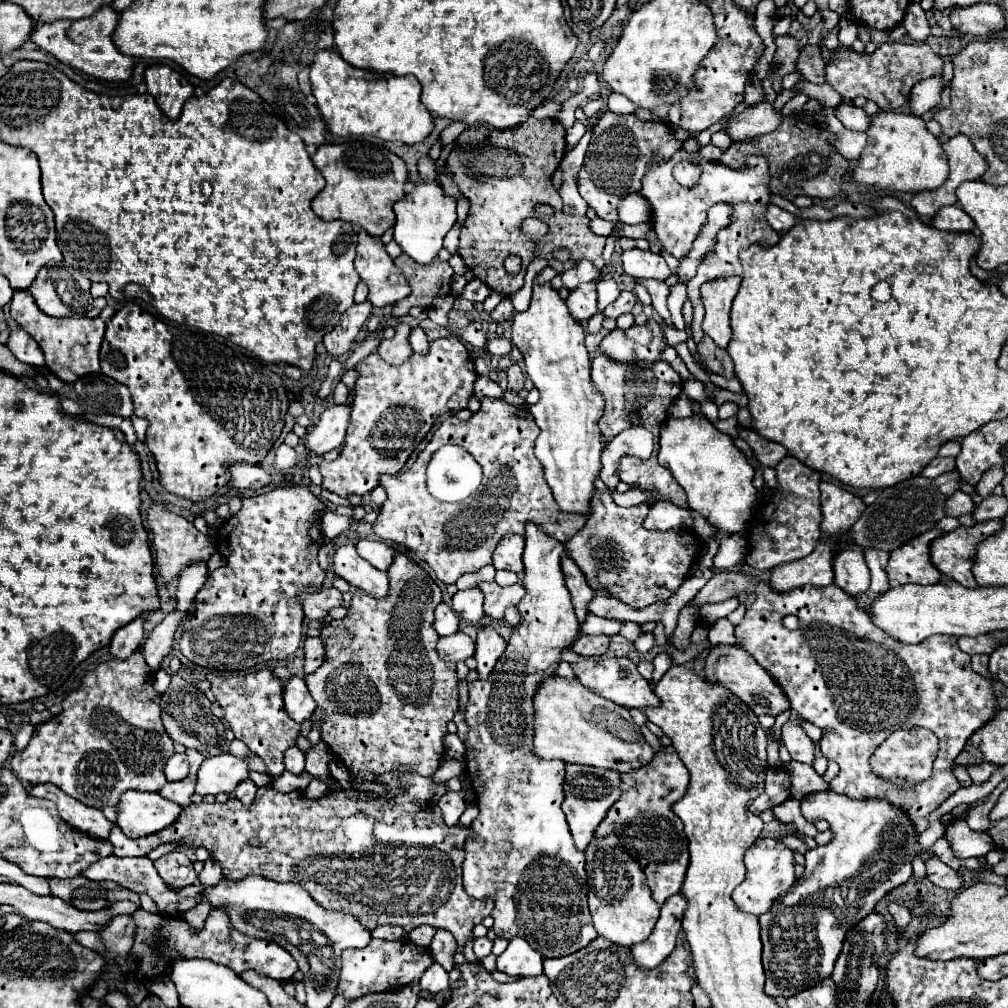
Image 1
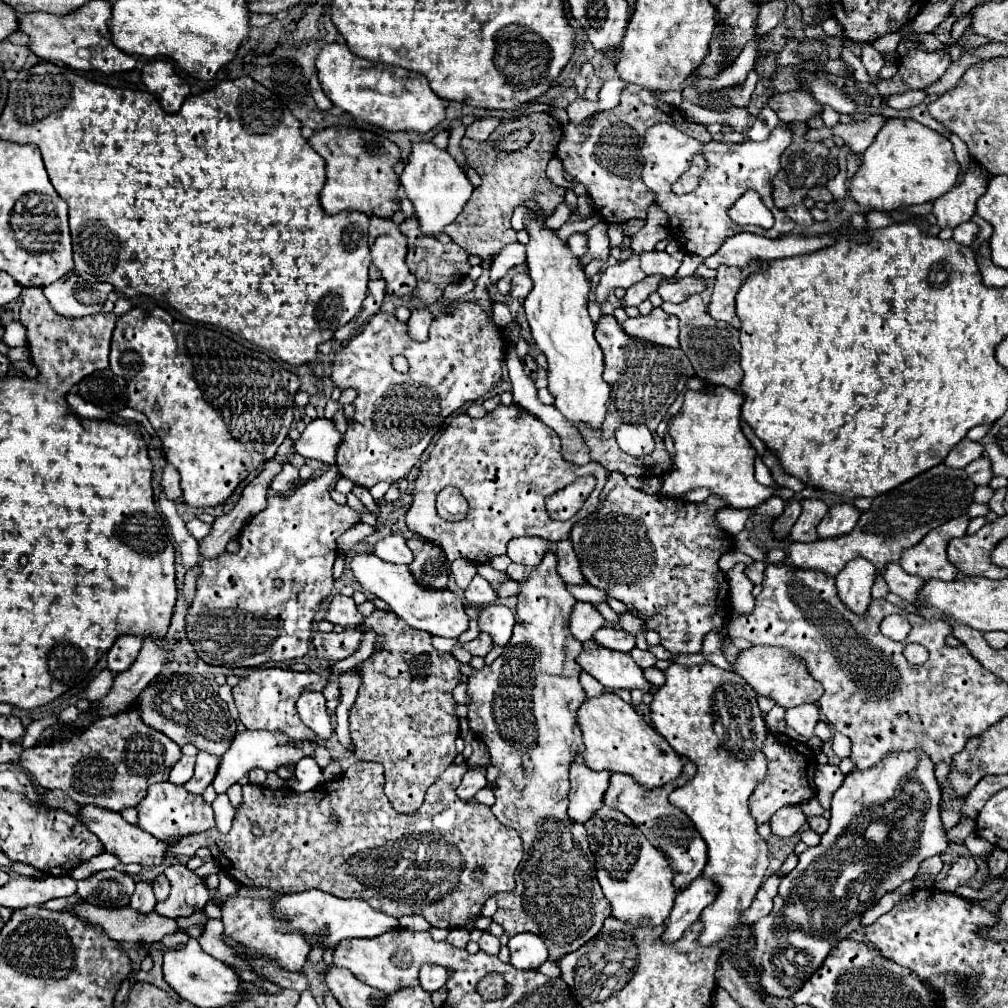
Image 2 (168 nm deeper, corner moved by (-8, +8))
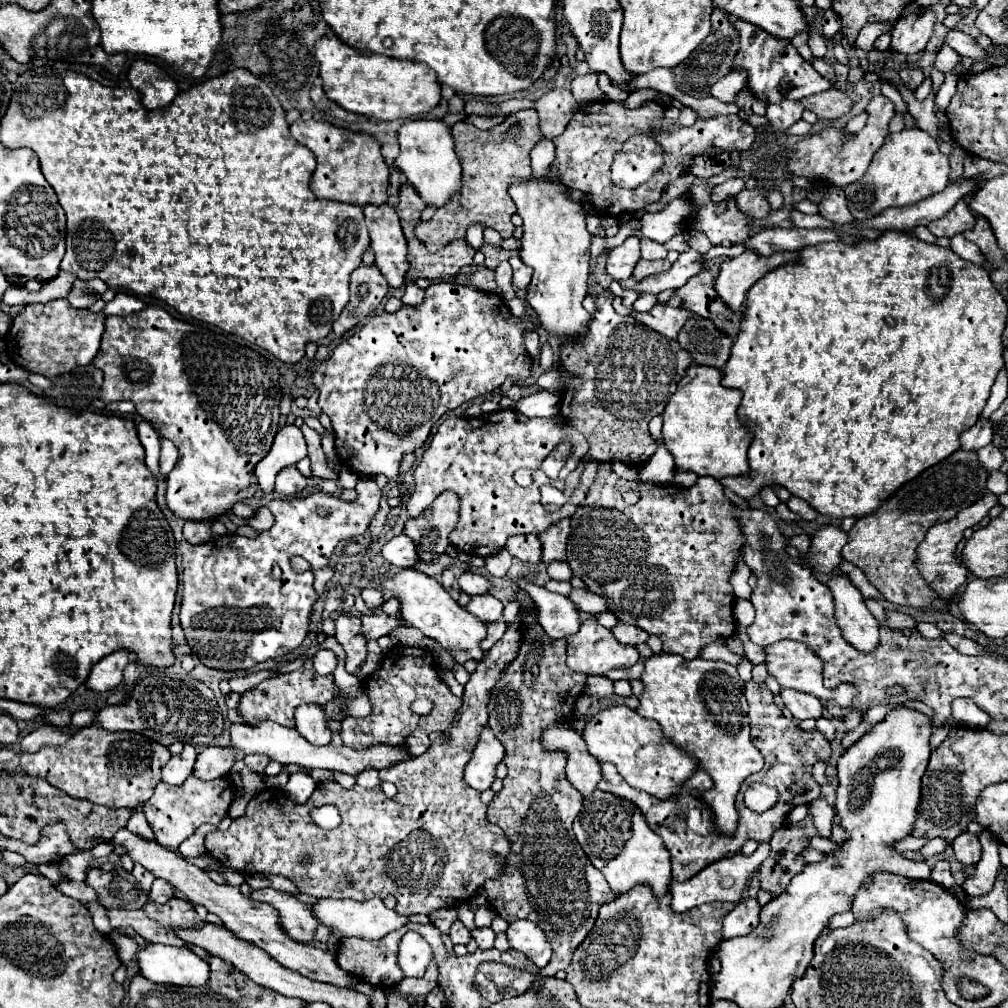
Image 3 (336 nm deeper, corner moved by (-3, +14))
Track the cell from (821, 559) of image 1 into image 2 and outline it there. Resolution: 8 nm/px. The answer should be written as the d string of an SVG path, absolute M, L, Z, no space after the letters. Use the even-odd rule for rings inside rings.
M943 463L933 469L905 481L901 487L887 491L873 499L871 507L861 513L855 529L841 537L819 539L813 543L793 543L789 547L789 559L799 569L823 571L827 575L837 575L849 561L863 557L877 567L877 579L871 590L872 599L885 597L889 593L887 583L879 577L879 571L889 561L899 561L901 551L917 545L931 529L955 519L967 511L967 505L973 503L973 481L965 475L963 469L949 469Z

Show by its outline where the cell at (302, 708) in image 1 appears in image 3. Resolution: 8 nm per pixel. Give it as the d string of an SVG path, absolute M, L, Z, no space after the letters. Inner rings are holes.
M300 705L300 709L296 709L296 731L300 731L304 739L316 747L328 745L332 737L324 711L318 705Z

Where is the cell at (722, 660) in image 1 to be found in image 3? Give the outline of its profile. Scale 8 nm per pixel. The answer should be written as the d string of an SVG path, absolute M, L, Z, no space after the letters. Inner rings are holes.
M780 641L776 645L766 647L766 667L768 667L768 673L774 675L782 687L796 687L796 689L800 689L804 693L812 693L824 701L836 699L842 707L850 705L856 695L856 689L852 685L840 685L838 691L828 691L822 685L824 661L812 649L808 649L808 645L798 643L798 641Z

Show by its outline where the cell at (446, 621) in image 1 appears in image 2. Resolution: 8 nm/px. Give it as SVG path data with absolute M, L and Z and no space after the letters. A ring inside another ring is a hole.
M357 553L351 559L351 571L365 591L383 599L407 625L429 631L431 635L441 635L441 637L459 637L461 633L467 631L469 617L465 613L463 601L449 589L429 591L415 585L407 565L391 565L381 561L373 553Z

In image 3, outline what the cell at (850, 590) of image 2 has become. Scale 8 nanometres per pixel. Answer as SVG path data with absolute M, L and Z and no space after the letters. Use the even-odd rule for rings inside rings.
M834 577L828 583L836 603L836 625L842 637L860 653L872 653L878 647L878 623L868 611L862 593L850 583L848 577Z

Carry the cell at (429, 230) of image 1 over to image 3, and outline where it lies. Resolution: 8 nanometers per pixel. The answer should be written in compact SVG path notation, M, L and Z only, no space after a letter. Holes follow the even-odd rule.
M414 119L406 121L398 129L398 143L400 143L400 157L396 159L396 167L400 167L402 175L416 187L420 197L428 205L442 207L456 189L460 189L460 159L456 155L454 137L448 125L438 119Z

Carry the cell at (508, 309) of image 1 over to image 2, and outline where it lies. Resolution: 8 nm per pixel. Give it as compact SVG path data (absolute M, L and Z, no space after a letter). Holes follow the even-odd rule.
M515 275L509 297L513 297L513 299L525 299L525 295L529 295L529 291L531 291L531 285L533 283L531 283L529 275Z

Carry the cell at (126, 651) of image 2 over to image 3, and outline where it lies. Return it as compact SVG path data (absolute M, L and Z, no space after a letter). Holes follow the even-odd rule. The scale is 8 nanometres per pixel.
M116 651L98 661L86 681L86 687L98 693L112 691L120 681L122 681L122 669L130 663L130 653L128 651Z

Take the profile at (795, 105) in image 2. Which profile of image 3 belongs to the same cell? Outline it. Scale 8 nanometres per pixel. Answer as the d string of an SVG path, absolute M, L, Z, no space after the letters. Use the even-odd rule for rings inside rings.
M836 87L824 93L806 97L802 99L802 103L804 103L804 109L816 113L820 119L838 119L854 107L854 99Z

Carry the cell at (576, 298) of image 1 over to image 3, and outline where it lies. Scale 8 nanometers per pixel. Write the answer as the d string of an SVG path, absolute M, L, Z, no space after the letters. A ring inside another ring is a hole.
M632 235L622 245L614 247L608 253L606 269L616 281L622 281L622 279L628 279L632 275L634 265L638 261L640 261L640 237Z

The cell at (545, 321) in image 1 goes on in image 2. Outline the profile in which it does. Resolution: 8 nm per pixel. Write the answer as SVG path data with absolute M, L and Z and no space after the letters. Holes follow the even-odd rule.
M529 219L525 221L525 229L531 235L527 243L527 265L529 265L529 277L533 279L533 289L525 299L525 315L531 327L535 347L547 357L547 365L549 365L547 389L555 397L553 405L571 425L579 427L583 423L593 431L601 431L603 419L609 409L607 403L611 401L611 385L603 381L603 369L605 369L603 351L595 343L595 337L593 337L595 323L587 313L587 297L589 297L591 281L585 277L583 267L579 267L579 259L569 249L565 249L565 241L559 241L551 229L543 227L541 221Z

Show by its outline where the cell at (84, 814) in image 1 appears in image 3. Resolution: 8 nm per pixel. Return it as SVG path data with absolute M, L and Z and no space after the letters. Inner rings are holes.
M120 829L120 833L116 833L116 837L112 841L118 845L118 851L126 853L134 863L140 863L142 867L146 867L154 877L160 877L160 879L166 879L168 883L172 883L192 903L204 905L210 913L218 915L222 919L224 927L228 931L232 931L238 939L244 939L244 941L260 947L262 951L266 951L274 961L278 961L286 969L292 969L292 971L296 971L296 973L300 973L312 981L332 983L338 987L354 987L354 983L358 981L350 973L344 973L344 969L340 969L336 965L336 959L330 951L322 951L322 949L316 949L308 943L298 943L298 941L290 939L286 935L286 931L282 929L282 921L280 921L278 911L272 905L258 903L258 901L252 901L250 897L244 897L238 887L216 885L202 869L186 863L184 857L178 857L176 853L158 845L156 841L146 841L138 835L130 833L128 829Z

